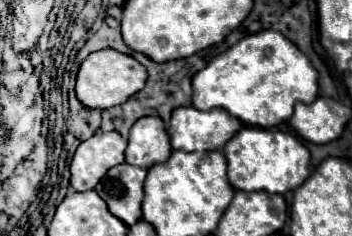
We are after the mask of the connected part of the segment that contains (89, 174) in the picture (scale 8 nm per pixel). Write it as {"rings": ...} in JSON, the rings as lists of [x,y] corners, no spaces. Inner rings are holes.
{"rings":[[[118,131],[94,133],[78,145],[70,163],[70,185],[76,191],[88,191],[108,173],[108,169],[124,163],[126,139]]]}

